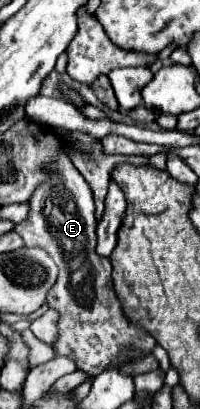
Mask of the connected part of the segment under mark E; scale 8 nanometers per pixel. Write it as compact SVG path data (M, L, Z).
M62 155L58 165L56 165L56 177L52 177L52 181L48 185L42 185L36 189L36 193L30 199L30 217L26 221L22 221L20 225L16 225L16 233L24 239L26 247L40 247L44 249L58 265L60 273L56 279L56 285L52 285L52 289L48 291L46 303L48 307L54 307L60 313L60 321L58 321L58 337L52 343L52 349L56 351L56 355L64 355L76 361L76 367L92 377L96 377L110 361L112 357L118 353L118 349L122 345L134 345L138 349L142 349L146 355L150 355L152 347L156 345L154 337L150 333L146 333L146 329L142 329L140 325L132 323L126 313L124 307L120 303L120 299L114 295L114 287L112 287L112 265L108 257L100 257L96 253L96 219L94 219L94 201L92 201L92 191L86 183L86 179L82 177L82 173L72 165L72 161Z

